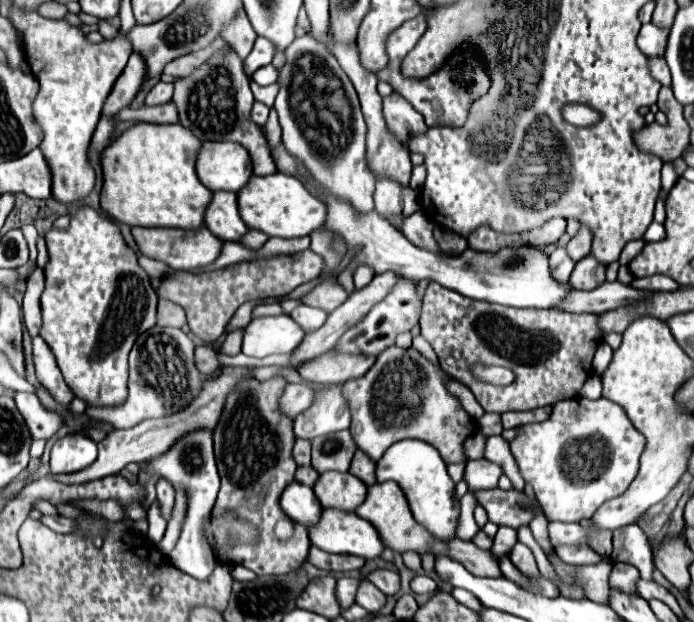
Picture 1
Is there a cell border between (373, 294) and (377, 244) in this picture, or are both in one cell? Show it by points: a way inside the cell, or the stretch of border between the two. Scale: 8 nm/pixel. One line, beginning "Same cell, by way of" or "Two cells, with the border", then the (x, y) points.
Two cells, with the border (374, 275), (382, 274), (383, 272), (393, 271), (397, 274), (400, 274), (400, 277), (402, 277)

